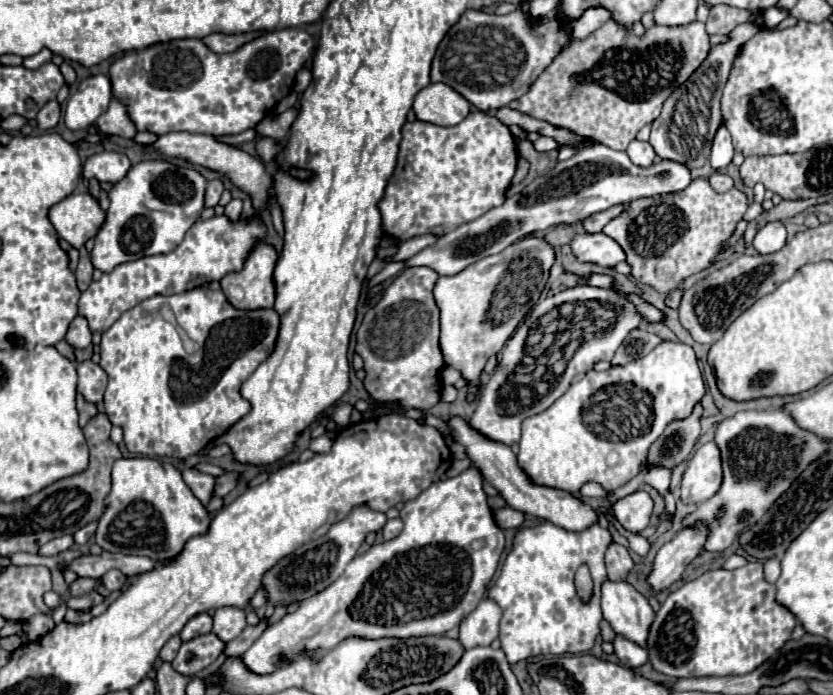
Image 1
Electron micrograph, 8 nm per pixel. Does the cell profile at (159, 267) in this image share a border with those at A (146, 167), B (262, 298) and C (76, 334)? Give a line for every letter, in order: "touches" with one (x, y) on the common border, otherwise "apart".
A: touches (154, 254)
B: touches (243, 263)
C: touches (87, 321)

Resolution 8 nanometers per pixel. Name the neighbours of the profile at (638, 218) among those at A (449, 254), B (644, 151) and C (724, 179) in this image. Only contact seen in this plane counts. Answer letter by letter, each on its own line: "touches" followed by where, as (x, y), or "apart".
A: touches (661, 194)
B: apart
C: touches (716, 190)

